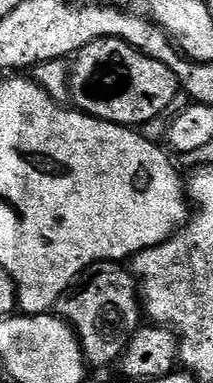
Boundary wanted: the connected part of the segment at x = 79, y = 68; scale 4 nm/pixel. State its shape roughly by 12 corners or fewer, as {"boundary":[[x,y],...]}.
{"boundary":[[118,38],[70,64],[71,103],[144,126],[175,102],[169,68]]}

